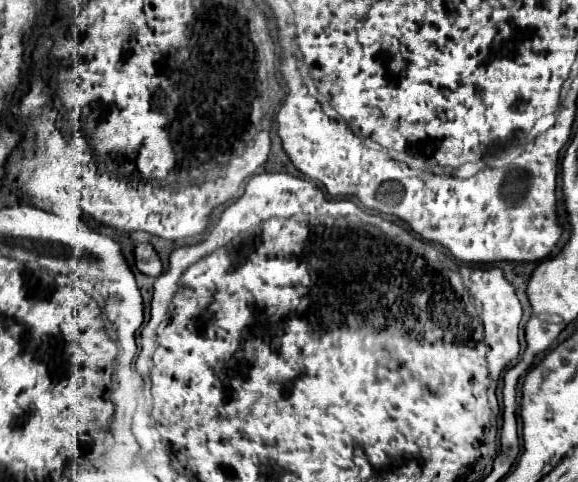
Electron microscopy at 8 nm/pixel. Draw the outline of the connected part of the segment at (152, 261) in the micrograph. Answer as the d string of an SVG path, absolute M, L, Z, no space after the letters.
M147 242L137 244L133 250L133 256L135 256L137 270L143 272L145 276L157 278L163 272L163 264L161 264L161 260L159 260L159 256L151 244L147 244Z

